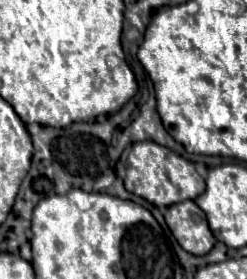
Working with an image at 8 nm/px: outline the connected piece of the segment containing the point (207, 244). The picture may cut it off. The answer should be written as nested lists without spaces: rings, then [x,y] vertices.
[[[186,200],[172,204],[164,210],[164,218],[170,232],[186,252],[202,256],[212,250],[216,240],[208,228],[206,214],[200,206],[196,206],[196,202]]]

